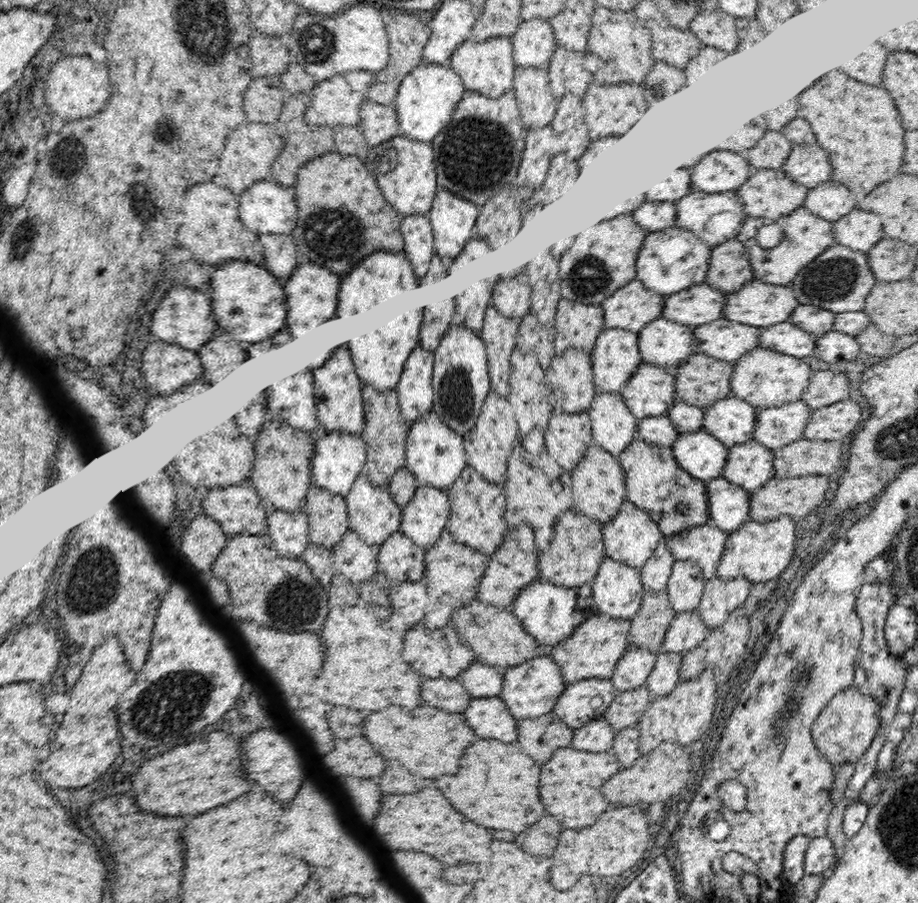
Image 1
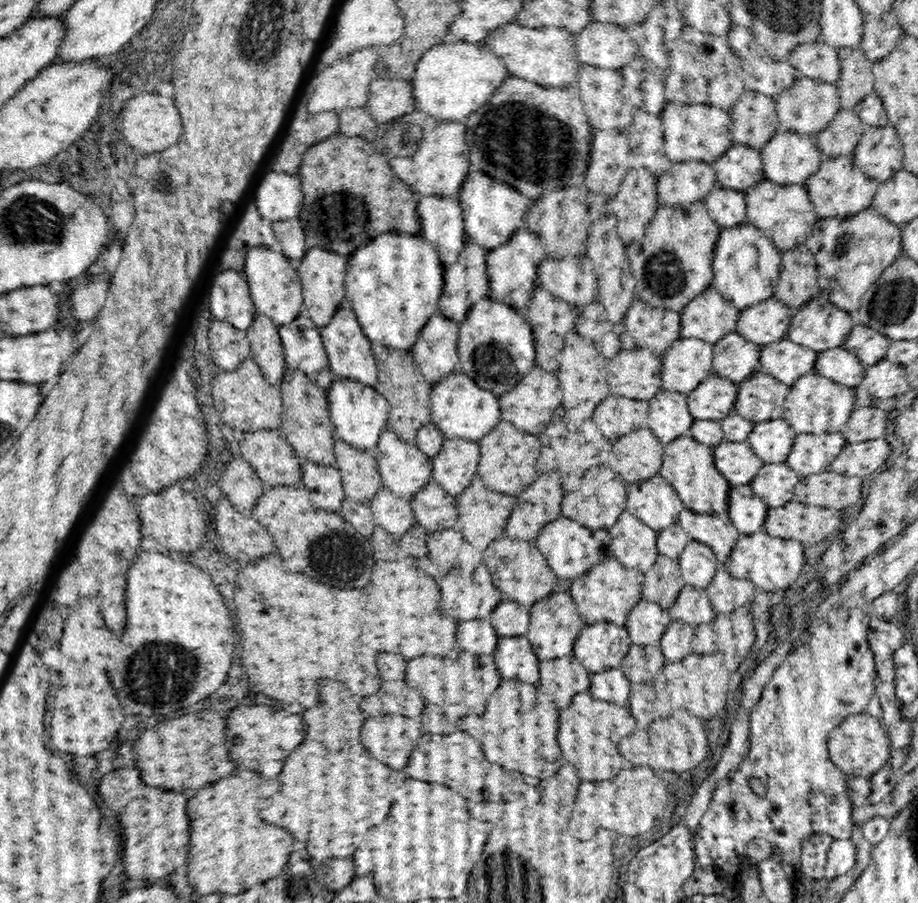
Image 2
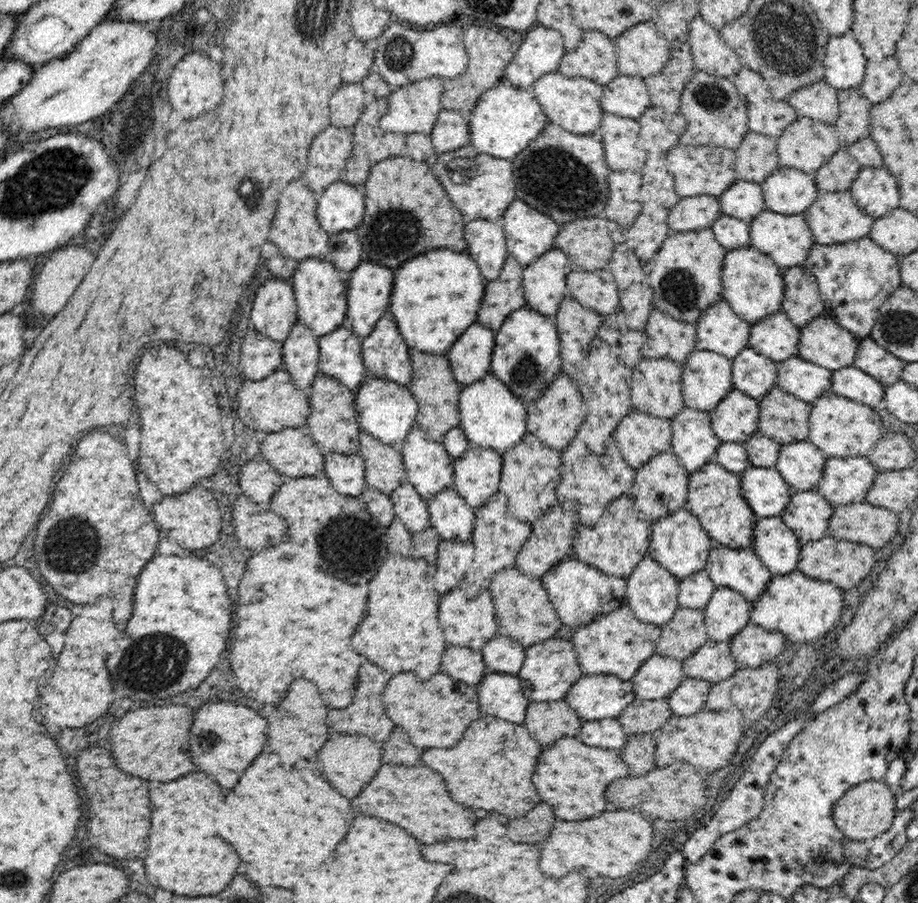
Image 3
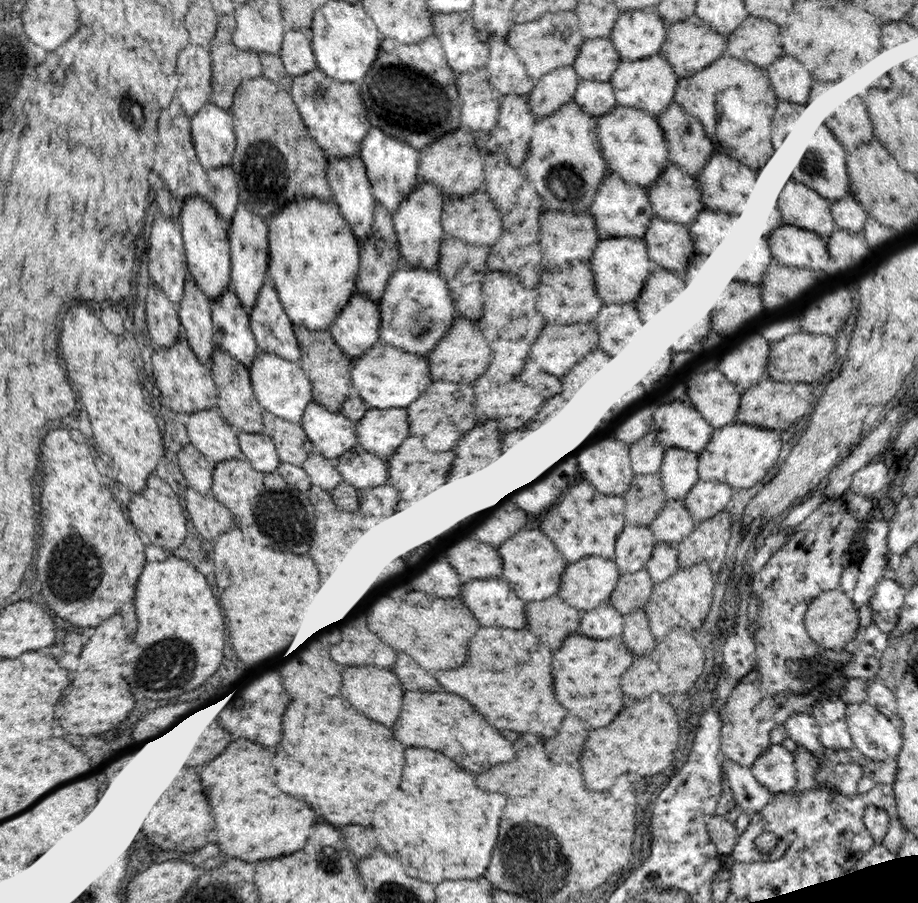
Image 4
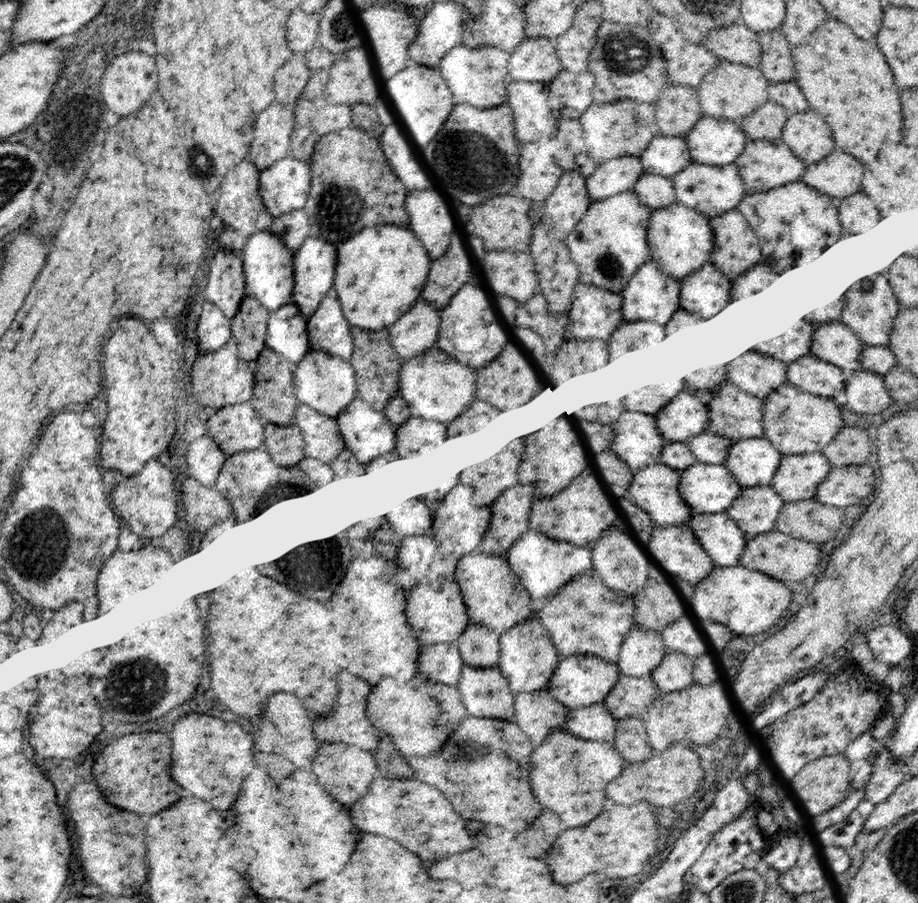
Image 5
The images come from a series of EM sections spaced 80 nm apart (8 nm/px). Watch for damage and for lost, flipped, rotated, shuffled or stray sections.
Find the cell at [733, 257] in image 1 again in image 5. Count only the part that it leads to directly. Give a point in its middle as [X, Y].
[736, 251]

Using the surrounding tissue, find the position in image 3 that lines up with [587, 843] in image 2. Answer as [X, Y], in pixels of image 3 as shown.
[564, 884]

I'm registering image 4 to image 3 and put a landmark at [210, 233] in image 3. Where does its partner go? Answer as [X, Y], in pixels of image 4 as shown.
[106, 166]

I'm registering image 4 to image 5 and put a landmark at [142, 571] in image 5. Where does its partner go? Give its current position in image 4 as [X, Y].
[168, 581]

